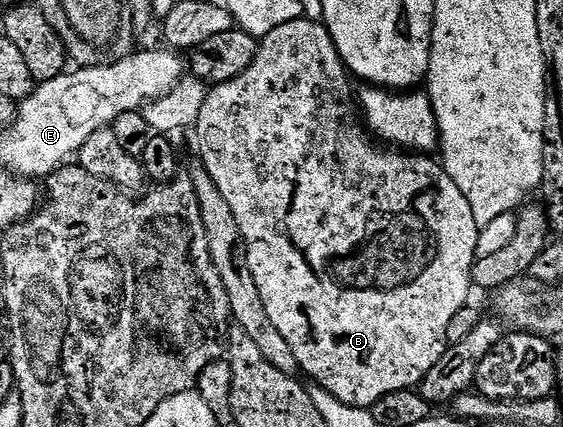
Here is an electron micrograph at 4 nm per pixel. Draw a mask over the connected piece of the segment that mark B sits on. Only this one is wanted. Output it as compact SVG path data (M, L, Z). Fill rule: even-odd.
M304 17L289 20L289 24L281 24L281 28L273 28L273 32L269 32L263 37L259 42L259 51L253 60L253 64L249 64L249 68L245 68L245 72L241 72L241 76L208 89L205 108L201 108L201 116L195 121L193 135L195 134L196 140L199 141L198 161L209 172L209 176L213 176L213 184L217 184L217 188L221 188L221 196L225 196L229 209L233 211L233 217L237 219L237 228L241 228L241 236L245 240L245 248L249 256L249 268L253 272L253 280L257 280L257 289L261 291L261 301L265 304L265 312L269 312L269 320L273 320L277 332L281 332L281 336L285 336L289 348L293 348L293 356L297 356L300 371L304 375L307 373L312 378L310 381L314 385L321 387L325 392L329 392L337 400L341 400L341 404L369 408L373 404L377 404L377 400L381 400L381 396L389 396L389 392L418 387L419 381L427 375L429 368L433 368L433 364L437 364L437 360L441 360L441 356L447 351L449 320L453 320L453 316L457 316L457 312L461 312L461 308L468 305L470 298L467 297L470 296L471 290L473 291L471 270L475 266L477 240L481 228L477 224L477 219L473 216L473 208L469 208L469 200L465 200L465 192L461 192L461 188L457 188L457 184L448 176L447 169L443 167L442 161L435 159L434 162L431 156L423 152L404 152L399 148L388 148L372 137L366 125L361 121L360 111L353 101L350 81L352 82L349 71L344 66L341 56L333 44L331 33L328 32L322 21Z

